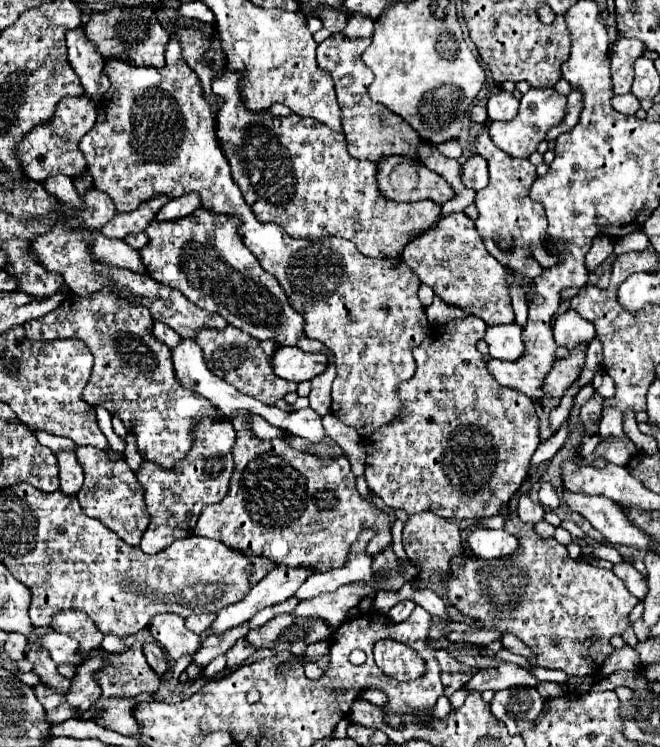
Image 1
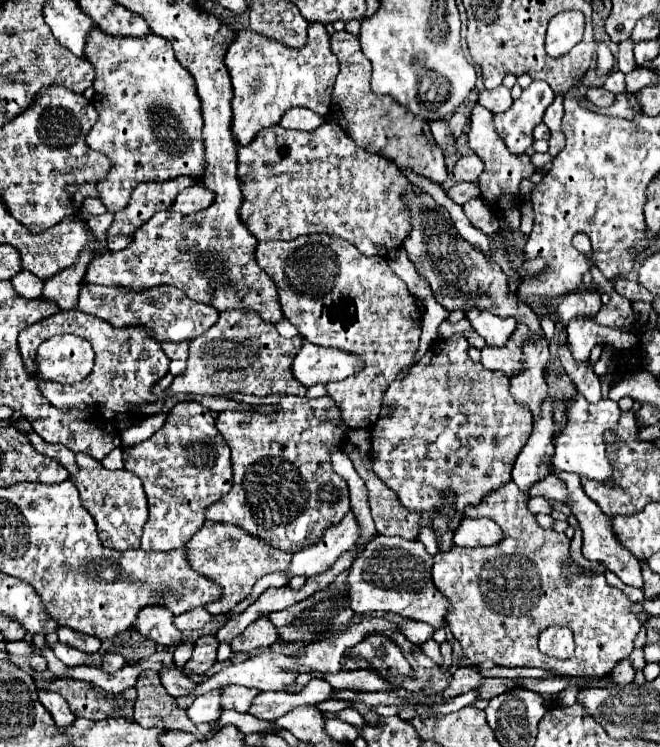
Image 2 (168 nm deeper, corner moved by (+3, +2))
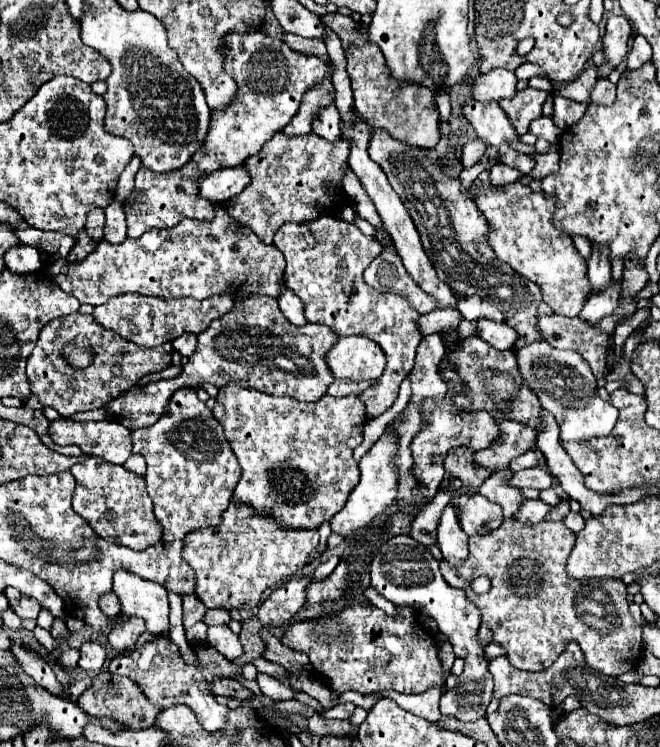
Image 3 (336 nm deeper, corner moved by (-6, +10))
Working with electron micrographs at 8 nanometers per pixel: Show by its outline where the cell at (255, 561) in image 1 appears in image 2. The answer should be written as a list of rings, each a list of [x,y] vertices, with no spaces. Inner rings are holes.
[[[206,521],[202,529],[186,543],[186,547],[190,551],[188,559],[192,563],[192,569],[220,583],[224,589],[224,595],[220,601],[206,605],[206,609],[212,615],[228,613],[236,603],[240,603],[252,593],[252,587],[260,577],[286,569],[292,559],[292,553],[274,549],[272,545],[266,545],[258,537],[252,537],[234,525],[222,525],[222,523],[212,523],[212,521]]]

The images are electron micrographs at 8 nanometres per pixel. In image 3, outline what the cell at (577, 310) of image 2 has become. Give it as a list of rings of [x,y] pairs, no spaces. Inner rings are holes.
[[[591,245],[591,257],[587,259],[589,263],[589,281],[591,281],[591,291],[597,293],[605,289],[611,283],[611,261],[609,261],[609,249],[605,245]]]

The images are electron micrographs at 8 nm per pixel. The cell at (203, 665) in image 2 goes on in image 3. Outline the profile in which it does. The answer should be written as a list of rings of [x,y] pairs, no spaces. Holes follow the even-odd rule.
[[[155,637],[153,641],[147,641],[133,651],[127,651],[127,653],[113,657],[109,663],[109,671],[115,675],[125,675],[131,681],[135,681],[137,685],[141,685],[141,691],[155,705],[159,705],[163,709],[167,709],[175,703],[189,705],[195,711],[199,723],[207,731],[217,731],[225,725],[225,715],[229,709],[215,701],[215,697],[205,689],[205,681],[217,681],[217,677],[237,677],[237,675],[241,675],[241,667],[231,663],[229,659],[225,659],[211,645],[207,647],[207,643],[205,645],[201,645],[201,643],[193,645],[193,653],[195,653],[199,665],[185,663],[179,647],[169,637]]]

